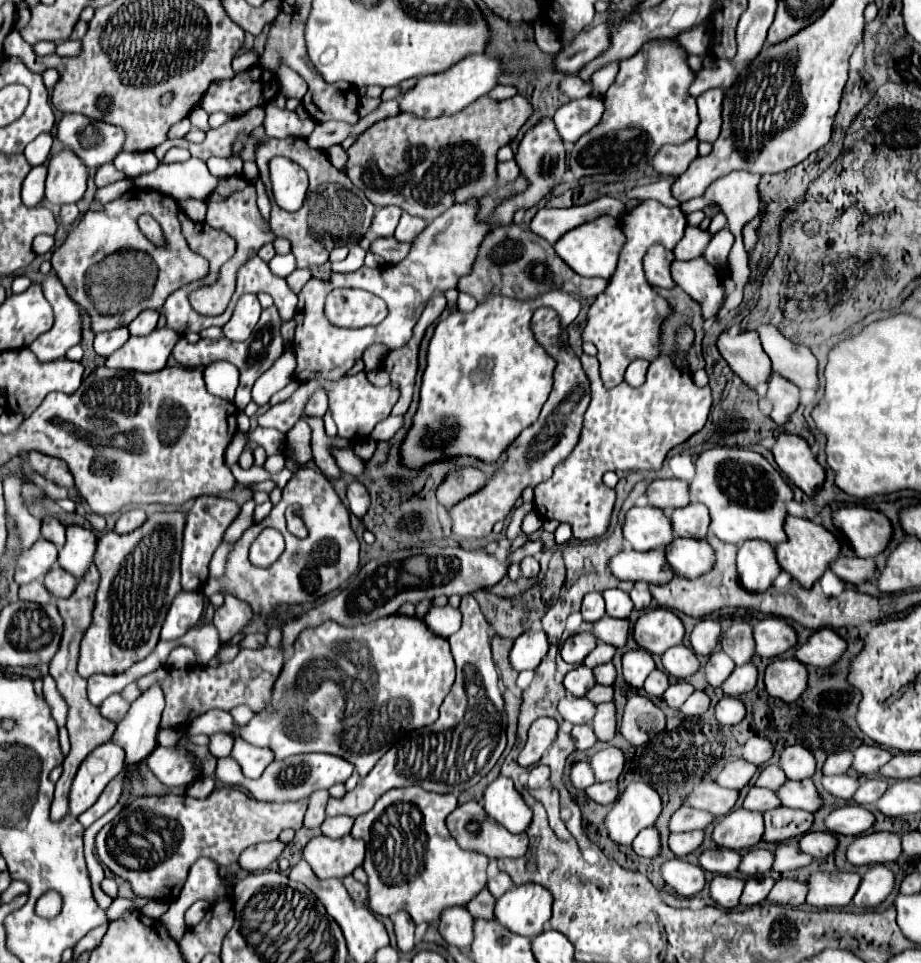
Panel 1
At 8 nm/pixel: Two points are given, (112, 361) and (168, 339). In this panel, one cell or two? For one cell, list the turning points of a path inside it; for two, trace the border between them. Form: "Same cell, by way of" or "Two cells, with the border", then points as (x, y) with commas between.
Same cell, by way of (144, 355), (162, 335)

